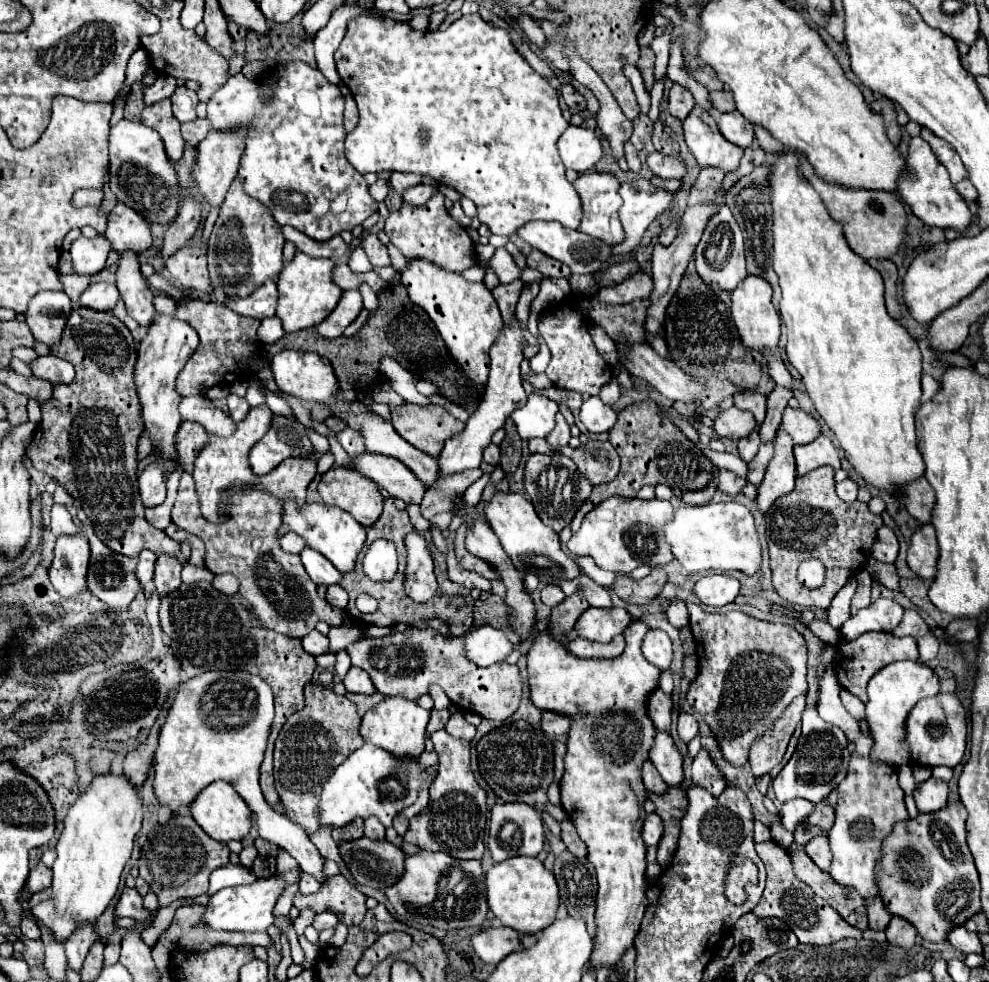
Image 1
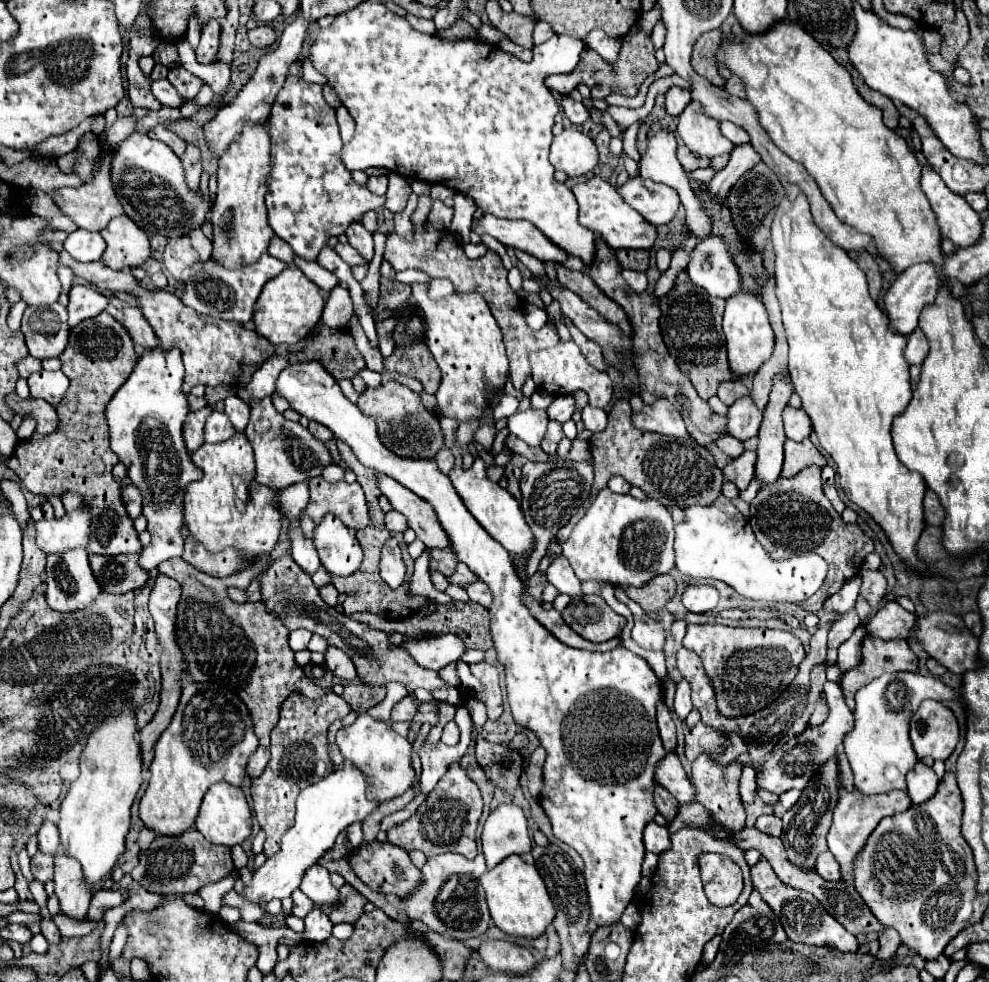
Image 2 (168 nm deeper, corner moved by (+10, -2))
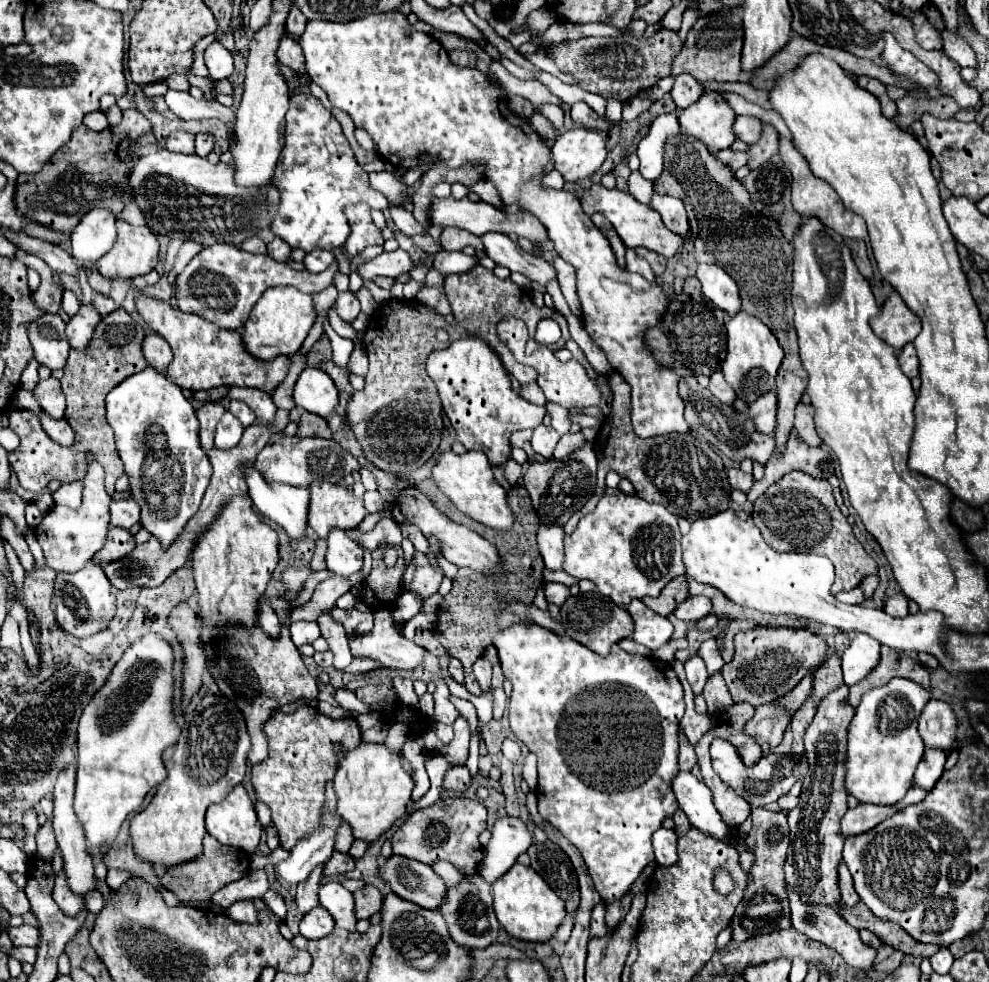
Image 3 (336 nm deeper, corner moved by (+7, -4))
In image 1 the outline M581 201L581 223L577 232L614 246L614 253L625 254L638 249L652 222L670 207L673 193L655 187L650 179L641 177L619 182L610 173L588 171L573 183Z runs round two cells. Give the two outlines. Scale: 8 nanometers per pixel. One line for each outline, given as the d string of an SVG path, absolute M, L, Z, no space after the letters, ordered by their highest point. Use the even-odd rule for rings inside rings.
M593 170L578 175L578 178L573 183L574 190L578 193L581 201L581 223L578 225L577 232L613 246L624 241L625 233L618 214L621 205L618 194L620 186L621 182L610 173Z
M635 177L623 182L618 194L621 199L618 214L625 238L614 246L614 253L625 254L638 249L647 228L670 207L673 193L655 187L650 179Z

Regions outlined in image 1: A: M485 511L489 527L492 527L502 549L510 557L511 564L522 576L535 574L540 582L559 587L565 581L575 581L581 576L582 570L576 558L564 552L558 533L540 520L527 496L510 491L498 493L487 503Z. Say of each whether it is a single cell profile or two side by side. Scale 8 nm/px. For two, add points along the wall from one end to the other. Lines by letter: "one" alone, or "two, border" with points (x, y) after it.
A: one

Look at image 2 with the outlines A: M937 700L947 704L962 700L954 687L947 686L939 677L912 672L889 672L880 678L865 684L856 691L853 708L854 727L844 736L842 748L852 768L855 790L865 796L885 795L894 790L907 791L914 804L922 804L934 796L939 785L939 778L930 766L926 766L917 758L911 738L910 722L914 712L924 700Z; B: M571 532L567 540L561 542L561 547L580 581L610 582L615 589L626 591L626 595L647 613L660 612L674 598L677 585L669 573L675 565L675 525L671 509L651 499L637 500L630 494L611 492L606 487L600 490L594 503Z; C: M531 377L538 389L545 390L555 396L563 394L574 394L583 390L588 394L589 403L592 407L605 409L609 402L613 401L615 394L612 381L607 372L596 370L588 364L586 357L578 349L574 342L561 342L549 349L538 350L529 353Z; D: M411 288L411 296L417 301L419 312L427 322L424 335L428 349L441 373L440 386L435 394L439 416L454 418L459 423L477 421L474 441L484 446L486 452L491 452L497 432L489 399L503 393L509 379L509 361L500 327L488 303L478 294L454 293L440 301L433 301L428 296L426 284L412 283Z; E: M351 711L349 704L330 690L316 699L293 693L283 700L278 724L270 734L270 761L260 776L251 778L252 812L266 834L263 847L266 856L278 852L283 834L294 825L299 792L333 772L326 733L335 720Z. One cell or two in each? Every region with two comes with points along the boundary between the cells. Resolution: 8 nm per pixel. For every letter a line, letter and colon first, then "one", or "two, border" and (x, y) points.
A: two, border (919, 760), (905, 776), (904, 780), (907, 790)
B: two, border (668, 573), (656, 575), (642, 587), (631, 586), (624, 590)
C: one
D: one
E: one

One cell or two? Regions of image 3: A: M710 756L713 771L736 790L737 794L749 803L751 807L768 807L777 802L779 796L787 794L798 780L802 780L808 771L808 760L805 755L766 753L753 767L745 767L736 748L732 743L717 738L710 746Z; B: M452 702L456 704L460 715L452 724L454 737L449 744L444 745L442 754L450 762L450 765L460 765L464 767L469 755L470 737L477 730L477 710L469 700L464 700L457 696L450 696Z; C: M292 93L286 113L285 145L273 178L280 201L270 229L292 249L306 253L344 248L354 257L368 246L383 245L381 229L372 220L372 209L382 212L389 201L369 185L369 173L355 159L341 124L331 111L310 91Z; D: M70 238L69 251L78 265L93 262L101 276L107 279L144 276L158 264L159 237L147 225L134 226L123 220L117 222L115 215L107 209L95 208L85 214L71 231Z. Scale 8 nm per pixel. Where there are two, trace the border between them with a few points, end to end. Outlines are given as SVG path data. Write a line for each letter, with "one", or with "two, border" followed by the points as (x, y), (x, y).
A: one
B: two, border (460, 714), (468, 724), (470, 736)
C: two, border (372, 208), (364, 202), (353, 202), (344, 209), (349, 233), (343, 247)
D: two, border (117, 222), (115, 224), (116, 235), (113, 245), (96, 263)

